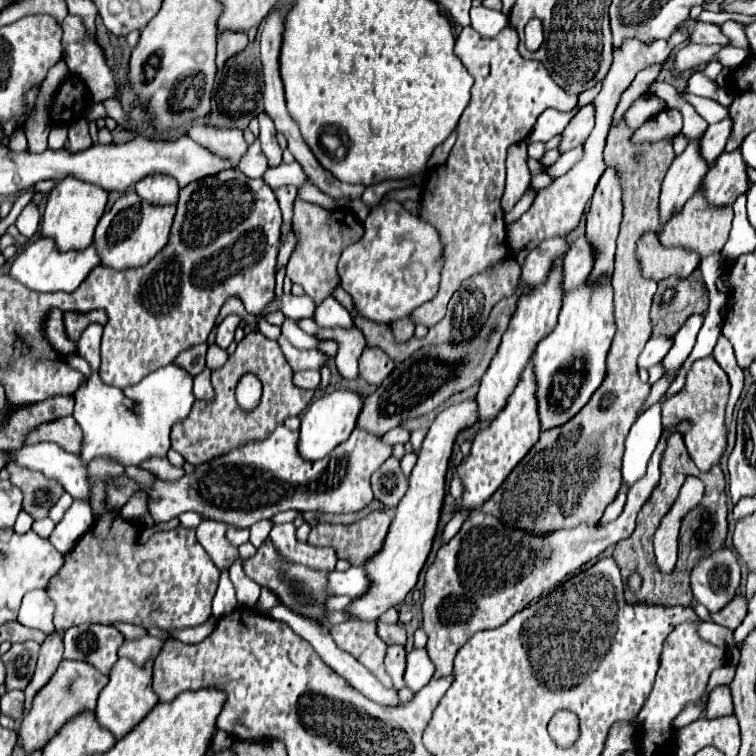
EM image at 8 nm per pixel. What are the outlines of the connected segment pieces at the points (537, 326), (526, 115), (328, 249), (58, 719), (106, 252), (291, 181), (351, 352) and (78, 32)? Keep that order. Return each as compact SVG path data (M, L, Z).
M561 259L553 261L553 267L549 271L549 277L545 283L535 285L533 293L527 293L525 297L519 299L517 311L509 323L509 329L503 335L503 341L499 345L497 355L493 357L487 373L481 379L481 387L477 393L477 403L479 403L479 417L485 421L493 421L495 415L505 407L509 395L513 393L525 365L529 363L533 349L537 347L537 343L549 335L549 331L553 329L553 325L557 325L557 315L561 309L561 301L563 301L563 285L561 285L561 277L563 277L563 269L561 269Z
M507 25L493 39L479 35L473 27L463 27L455 43L455 55L475 83L469 107L459 119L457 143L447 163L429 171L423 184L421 217L437 227L445 251L439 293L411 315L415 323L425 327L431 327L445 317L449 299L467 277L481 273L507 257L504 212L499 201L505 189L505 155L509 145L525 141L545 109L571 111L577 105L577 95L569 95L553 83L545 65L527 61L519 55L517 41L517 31Z
M296 199L293 213L293 229L301 241L289 259L287 275L293 283L301 285L305 294L319 305L325 297L331 295L333 287L339 285L339 277L337 277L339 255L347 245L361 239L363 225L357 221L357 217L349 207L327 211L319 205Z
M63 659L61 665L57 667L55 675L51 677L51 681L33 699L33 707L31 707L29 715L25 715L23 721L21 721L19 737L23 741L27 755L33 753L35 749L45 747L49 743L49 739L69 719L73 719L75 715L79 715L85 709L93 711L95 705L97 705L97 697L99 697L99 693L105 685L107 685L107 677L103 673L99 673L97 669L93 669L87 661L67 661L67 659Z
M137 193L121 195L115 201L115 205L101 217L95 231L95 245L101 263L117 271L149 263L165 247L173 217L175 217L175 205L151 205L141 201Z
M281 163L279 167L273 167L273 169L267 169L265 175L263 175L265 183L271 185L271 187L281 187L281 185L293 185L293 187L301 187L307 183L307 177L301 169L301 165L297 163Z
M303 318L297 322L297 325L307 334L315 335L315 337L319 337L323 341L331 339L331 341L335 341L339 345L337 355L335 355L335 363L337 363L339 373L345 379L355 379L359 375L357 373L357 361L359 361L359 357L363 353L363 349L365 349L366 341L357 327L321 329L314 318Z
M67 15L65 17L61 45L63 45L63 51L65 51L65 63L67 63L69 71L83 79L83 83L87 85L87 93L89 93L89 97L91 97L93 103L101 103L105 99L115 99L117 97L115 77L113 77L113 71L107 65L105 51L97 43L95 37L89 37L89 33L87 33L81 17L77 17L77 15Z

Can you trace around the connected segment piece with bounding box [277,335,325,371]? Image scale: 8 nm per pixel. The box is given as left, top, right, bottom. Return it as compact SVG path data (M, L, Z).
M283 335L277 339L277 343L281 345L281 351L283 351L283 355L285 355L285 359L287 359L287 363L291 365L293 371L299 371L299 369L319 369L325 363L325 355L321 355L315 349L309 349L309 351L295 349Z

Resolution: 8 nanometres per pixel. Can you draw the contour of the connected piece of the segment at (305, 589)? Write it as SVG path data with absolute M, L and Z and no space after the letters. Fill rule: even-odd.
M265 539L263 545L257 549L257 553L251 559L243 561L243 571L259 587L267 587L271 593L275 593L281 605L325 625L325 611L327 611L325 603L331 597L331 593L325 589L325 581L327 581L327 575L329 575L327 571L309 569L305 565L297 565L297 563L289 563L289 561L281 559L277 549L273 547L271 539Z

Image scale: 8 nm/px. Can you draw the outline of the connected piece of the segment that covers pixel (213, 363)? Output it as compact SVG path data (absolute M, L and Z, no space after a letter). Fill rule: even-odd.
M212 344L209 346L206 354L206 366L211 370L216 370L224 365L227 361L229 354L226 350L221 349L217 345Z

